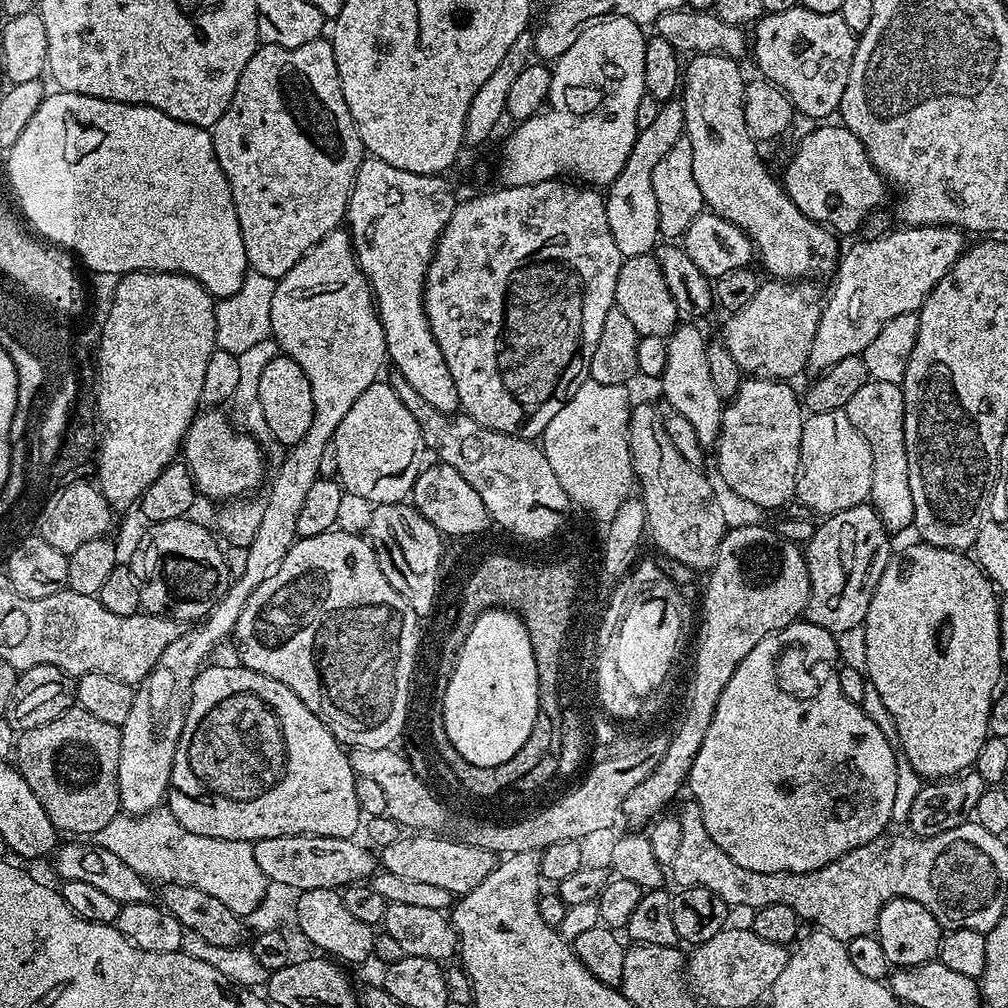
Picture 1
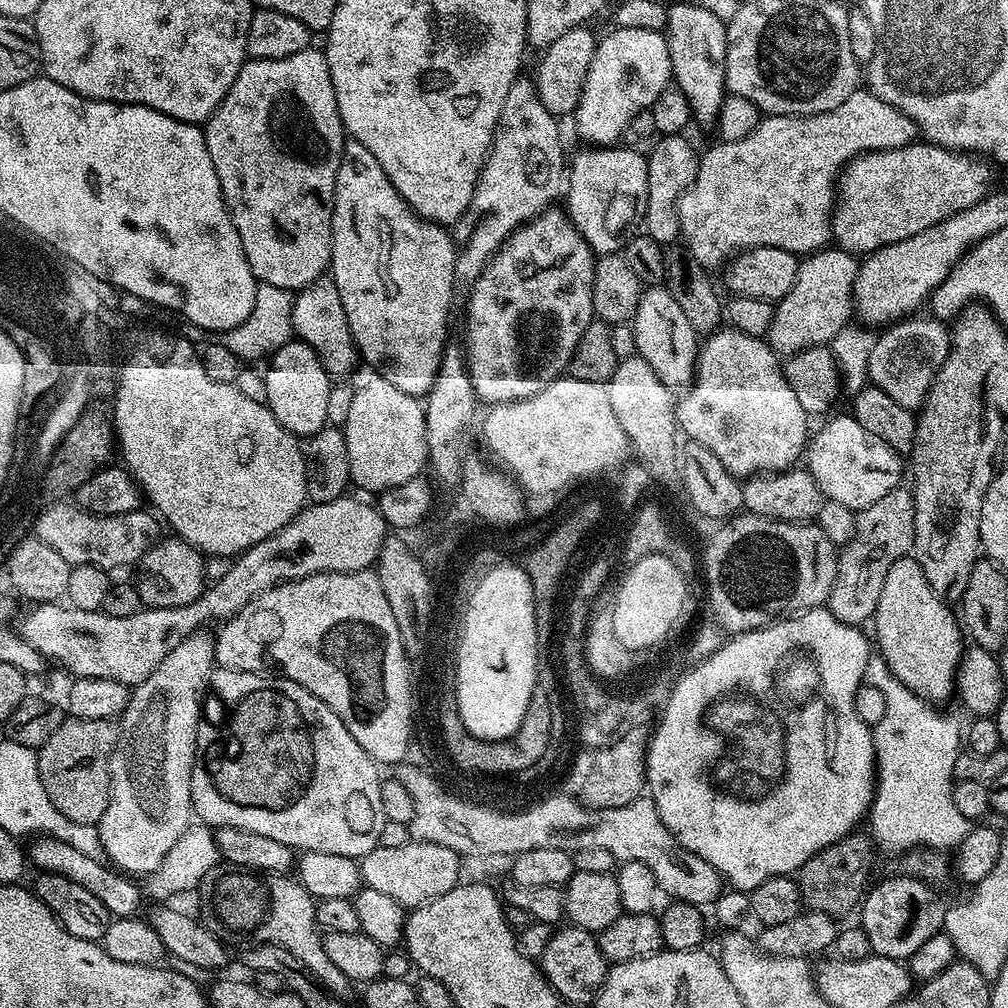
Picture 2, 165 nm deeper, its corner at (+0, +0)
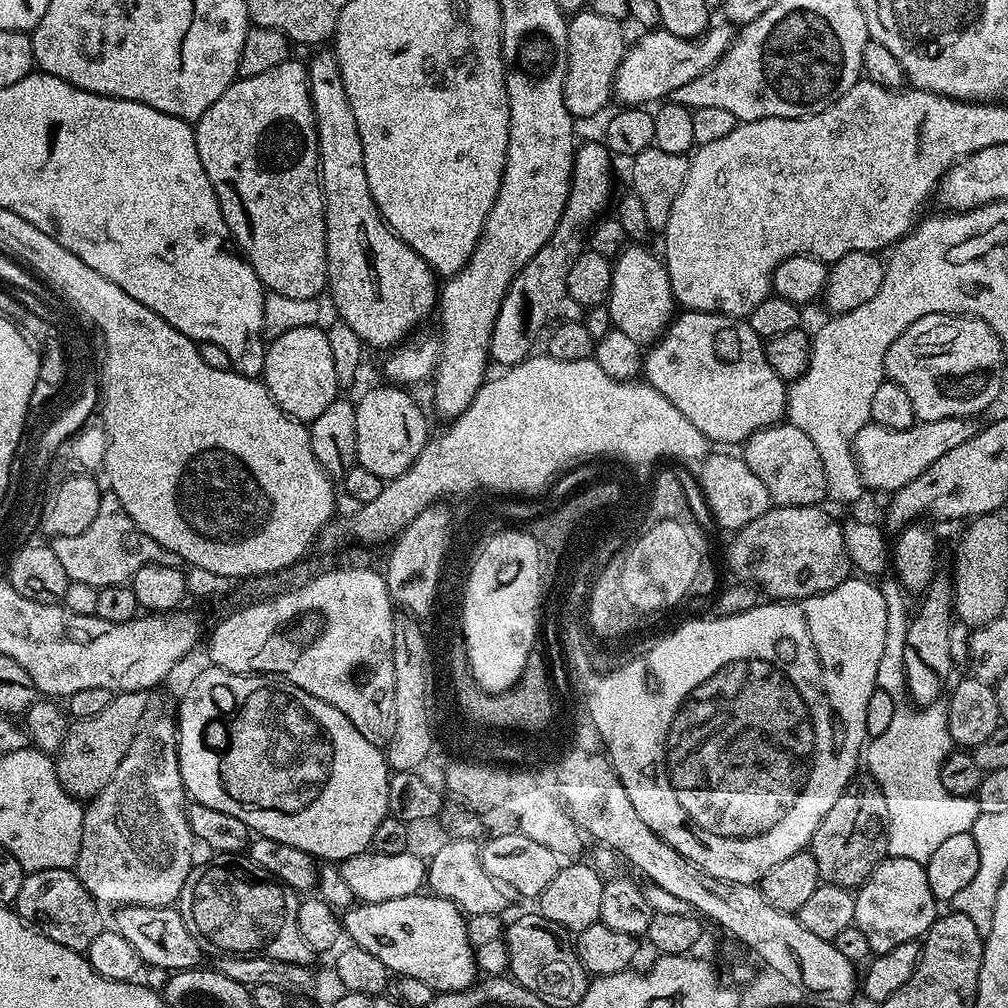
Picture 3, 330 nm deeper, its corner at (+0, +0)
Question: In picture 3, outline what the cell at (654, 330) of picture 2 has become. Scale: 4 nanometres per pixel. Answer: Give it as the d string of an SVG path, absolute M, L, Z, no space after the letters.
M636 242L629 243L621 248L618 255L612 260L612 285L608 291L606 303L615 331L634 338L634 342L638 345L651 346L664 335L668 325L672 323L678 305L676 299L672 297L668 269L664 267L663 259L657 253L655 256L654 253L647 252L646 249L640 247L644 246Z

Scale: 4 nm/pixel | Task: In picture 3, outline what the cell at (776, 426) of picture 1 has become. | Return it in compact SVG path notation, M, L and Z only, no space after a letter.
M681 311L664 335L643 353L642 376L716 446L743 445L750 434L779 424L786 416L785 380L766 362L764 341L734 316Z

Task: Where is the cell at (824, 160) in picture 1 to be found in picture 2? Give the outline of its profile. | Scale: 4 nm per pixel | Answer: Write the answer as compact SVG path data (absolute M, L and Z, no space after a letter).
M927 142L863 152L846 164L840 173L838 199L832 210L832 240L846 252L867 254L910 238L934 226L939 220L950 218L950 214L974 206L993 191L991 167L993 165L979 154L957 152L940 144Z

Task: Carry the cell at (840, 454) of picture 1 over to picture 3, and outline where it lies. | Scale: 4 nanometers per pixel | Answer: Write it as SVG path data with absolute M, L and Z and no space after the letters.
M942 418L911 424L906 430L890 430L869 422L858 430L852 439L852 459L856 461L856 470L865 489L891 494L906 482L914 482L926 466L934 466L942 454L962 446L976 431L977 421L972 418Z

